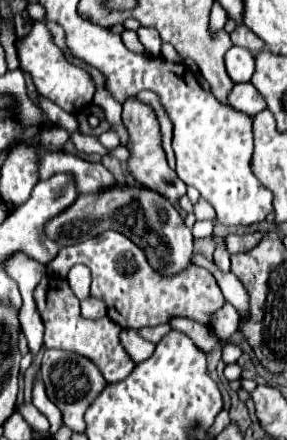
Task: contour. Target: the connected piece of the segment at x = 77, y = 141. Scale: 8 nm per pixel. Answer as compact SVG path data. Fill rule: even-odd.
M80 131L70 134L70 139L74 143L78 151L86 154L99 154L104 157L109 154L109 150L105 148L98 140L98 137L93 135L85 135Z

